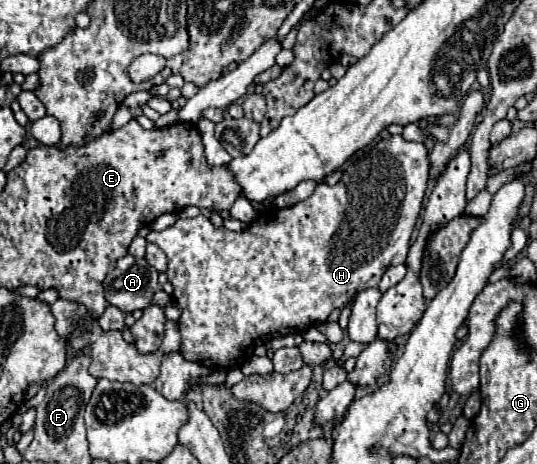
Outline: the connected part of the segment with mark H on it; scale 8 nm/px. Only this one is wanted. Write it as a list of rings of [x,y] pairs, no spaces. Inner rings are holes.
[[[392,134],[390,138],[382,138],[378,144],[376,144],[378,150],[368,150],[364,154],[364,158],[360,158],[356,164],[358,166],[352,166],[348,164],[344,168],[344,176],[340,178],[338,184],[334,186],[328,186],[328,184],[318,184],[314,194],[290,208],[274,208],[274,210],[268,210],[268,212],[262,212],[260,218],[248,228],[248,230],[242,230],[242,232],[232,232],[232,230],[226,230],[224,226],[214,226],[208,218],[204,218],[202,214],[196,216],[196,218],[178,218],[178,222],[166,230],[150,230],[150,234],[146,236],[148,242],[154,242],[160,246],[160,250],[168,256],[168,280],[172,282],[174,286],[174,294],[172,298],[176,300],[176,306],[180,308],[180,318],[178,318],[178,328],[180,328],[180,334],[182,334],[182,356],[190,362],[198,362],[210,370],[228,370],[228,368],[238,368],[242,364],[246,364],[250,360],[250,354],[254,352],[256,346],[276,338],[276,336],[284,336],[284,334],[290,334],[290,332],[296,332],[296,324],[298,324],[298,332],[304,332],[308,330],[310,326],[314,326],[316,322],[324,322],[330,312],[334,308],[344,308],[346,304],[354,302],[354,298],[358,296],[358,292],[366,290],[366,288],[376,288],[382,274],[394,264],[394,258],[396,258],[396,264],[404,264],[406,262],[406,254],[408,254],[408,248],[410,248],[410,236],[412,236],[412,230],[416,226],[416,220],[420,216],[420,210],[422,210],[422,200],[424,200],[424,192],[426,192],[426,182],[428,182],[428,150],[422,142],[406,142],[402,138],[402,134]]]

